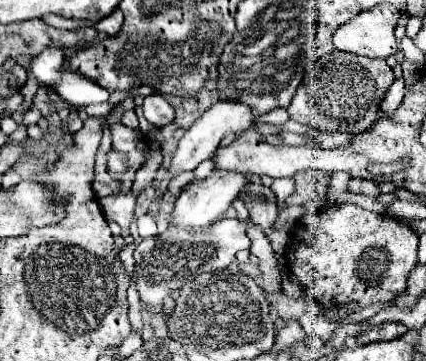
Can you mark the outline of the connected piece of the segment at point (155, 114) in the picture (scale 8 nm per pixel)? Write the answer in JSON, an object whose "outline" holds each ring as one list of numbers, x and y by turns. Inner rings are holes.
{"outline":[[159,93,147,95,143,101,143,113,145,119,157,127,165,127,175,119,175,109,173,105]]}

